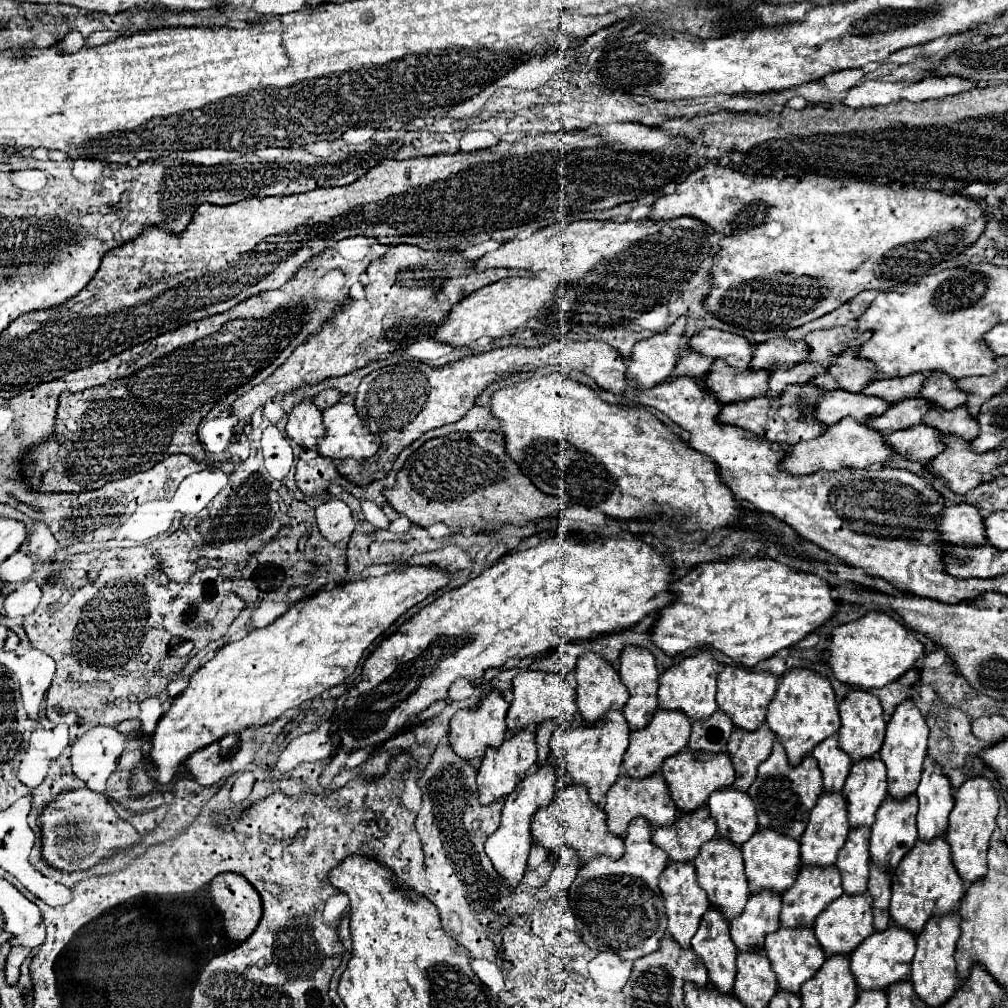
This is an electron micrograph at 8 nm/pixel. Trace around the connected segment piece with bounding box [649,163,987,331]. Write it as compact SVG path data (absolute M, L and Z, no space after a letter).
M707 163L705 167L699 167L697 171L693 171L683 183L679 183L675 193L657 199L653 203L653 211L651 211L649 217L653 217L653 219L675 219L675 217L691 215L691 217L697 217L703 223L707 223L713 231L723 233L723 239L719 241L721 249L715 255L715 267L713 267L715 285L713 285L713 291L709 293L709 297L705 301L707 311L717 315L721 321L727 321L727 323L733 323L737 327L745 327L745 329L751 329L751 331L757 331L757 329L761 329L761 331L783 329L785 331L785 329L799 327L807 321L813 321L821 315L827 315L827 313L835 311L837 307L841 307L843 303L847 303L849 299L859 295L863 289L883 289L883 291L887 291L887 289L895 287L897 283L903 283L911 277L925 275L929 269L933 269L941 261L949 259L951 255L963 253L985 231L985 225L987 225L985 207L987 207L985 203L975 201L971 197L965 197L961 193L943 193L943 191L933 191L933 189L927 189L927 187L901 187L901 189L893 191L889 185L873 185L873 183L865 183L861 179L833 179L833 177L825 177L825 175L819 175L819 173L807 173L805 177L785 177L779 181L775 177L749 175L749 173L741 173L737 169L731 169L731 167L723 167L723 165L717 165L717 163Z

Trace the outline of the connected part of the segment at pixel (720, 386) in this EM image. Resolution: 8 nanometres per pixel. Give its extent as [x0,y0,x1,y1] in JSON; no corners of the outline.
[707,359,771,403]

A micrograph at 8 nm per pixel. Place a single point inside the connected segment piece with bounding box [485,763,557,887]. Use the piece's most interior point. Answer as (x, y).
(508, 848)

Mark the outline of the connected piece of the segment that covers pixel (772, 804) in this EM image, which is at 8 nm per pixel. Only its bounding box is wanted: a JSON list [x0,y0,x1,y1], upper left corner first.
[747,741,823,839]

